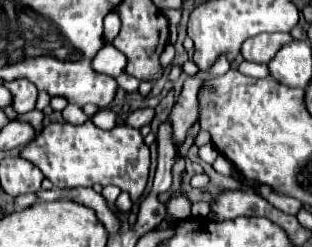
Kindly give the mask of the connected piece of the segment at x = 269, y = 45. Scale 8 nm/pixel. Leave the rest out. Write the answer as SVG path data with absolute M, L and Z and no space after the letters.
M259 34L243 44L241 54L249 62L267 64L277 54L277 48L289 44L291 40L291 34Z

